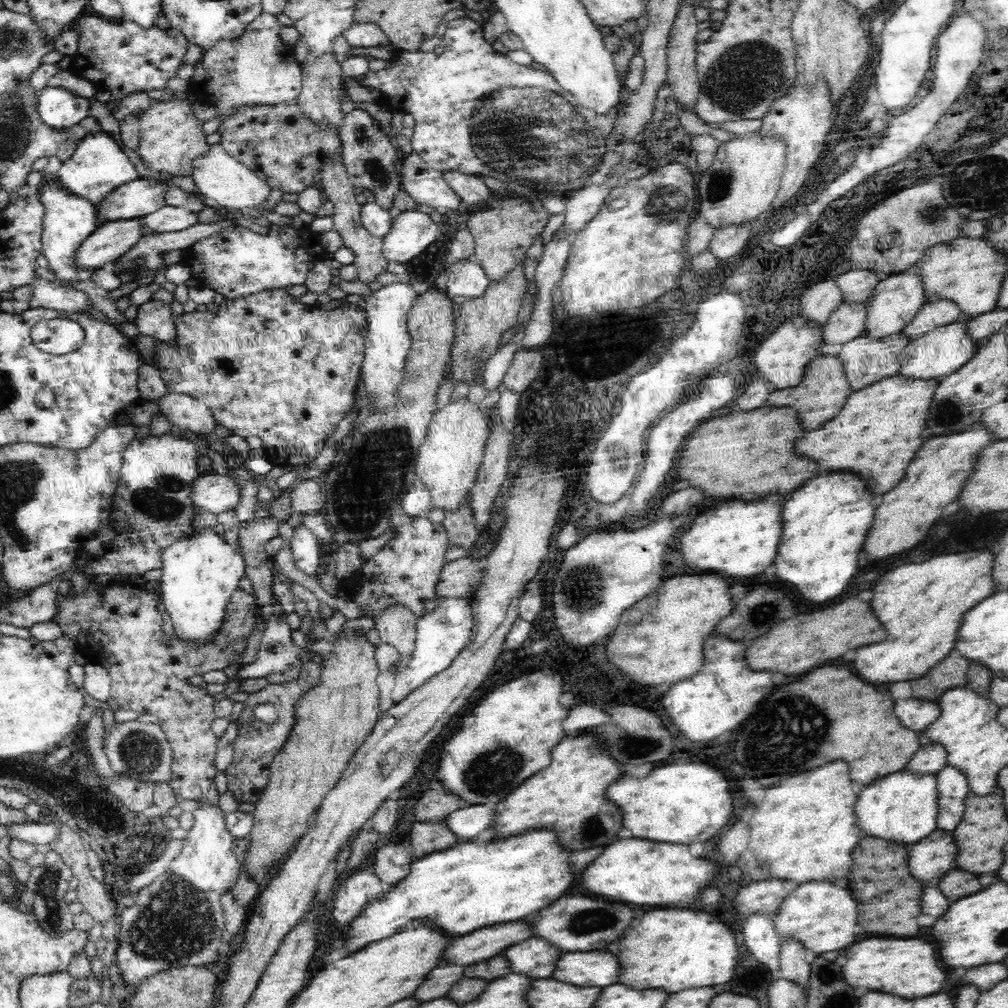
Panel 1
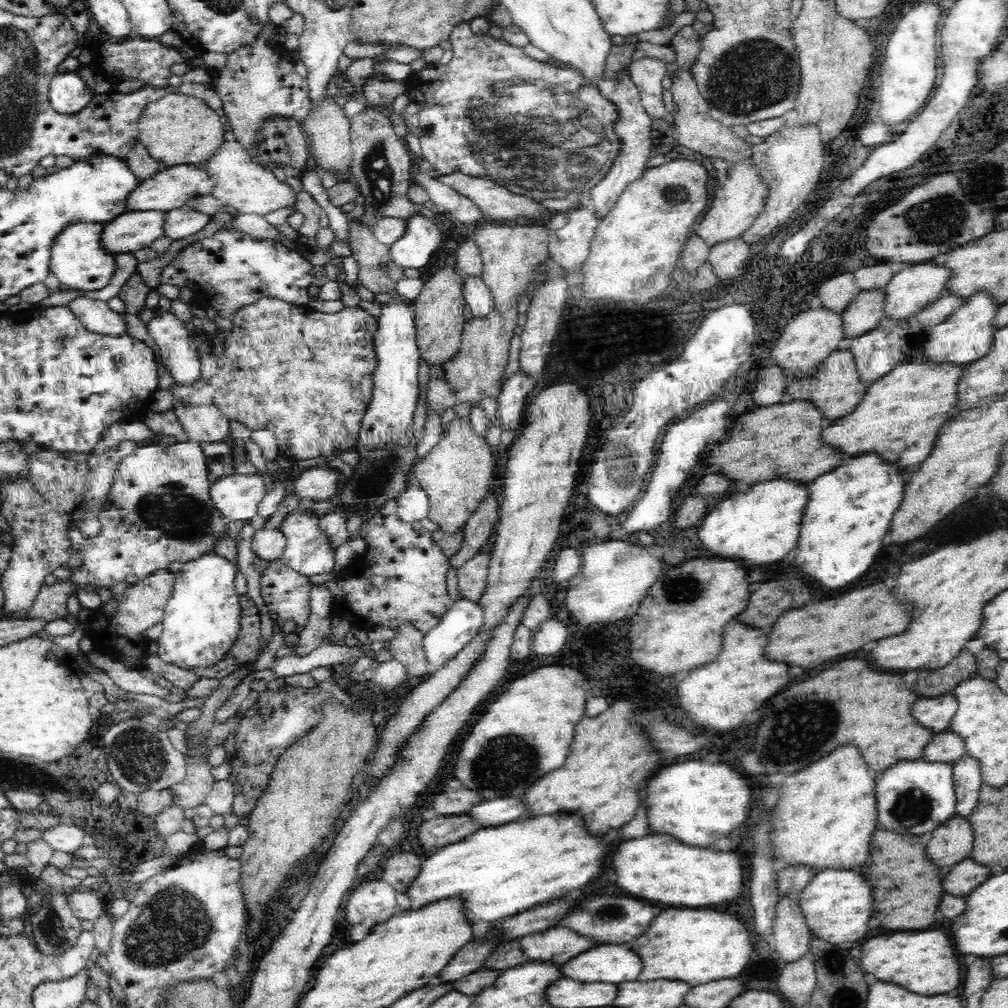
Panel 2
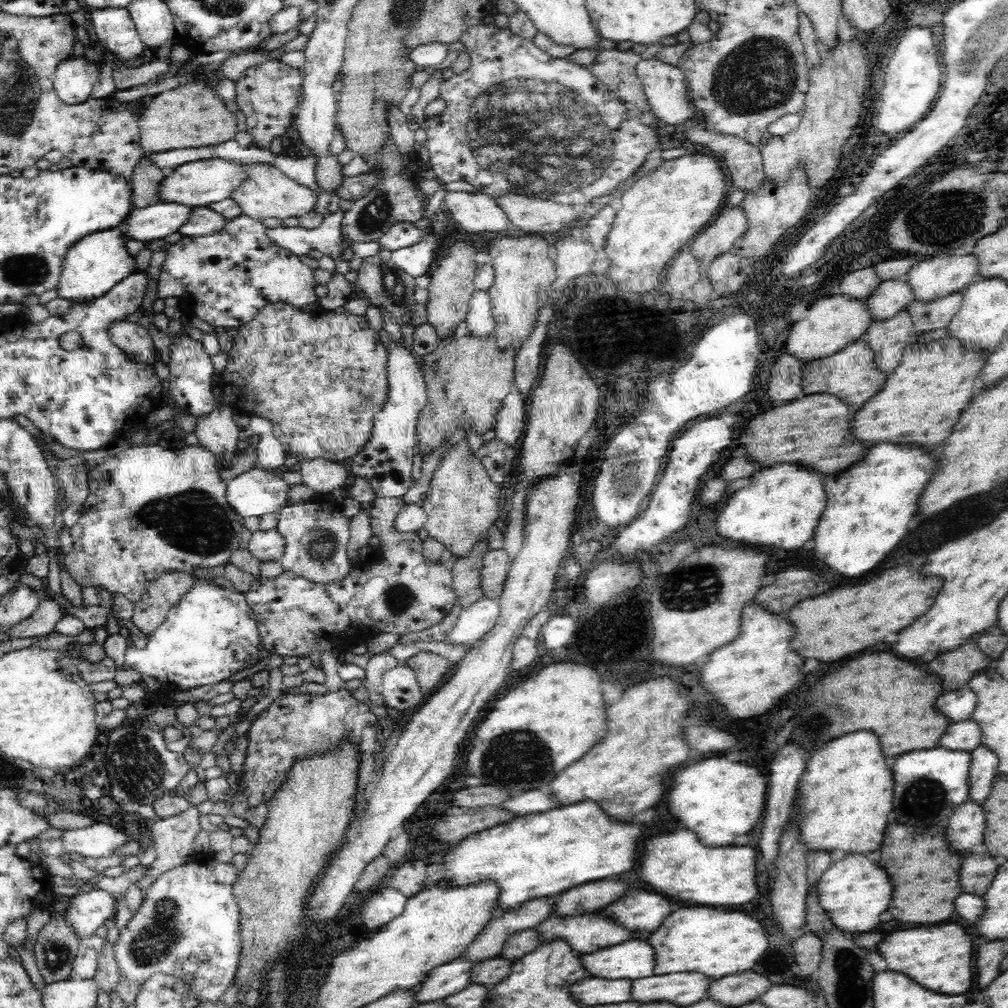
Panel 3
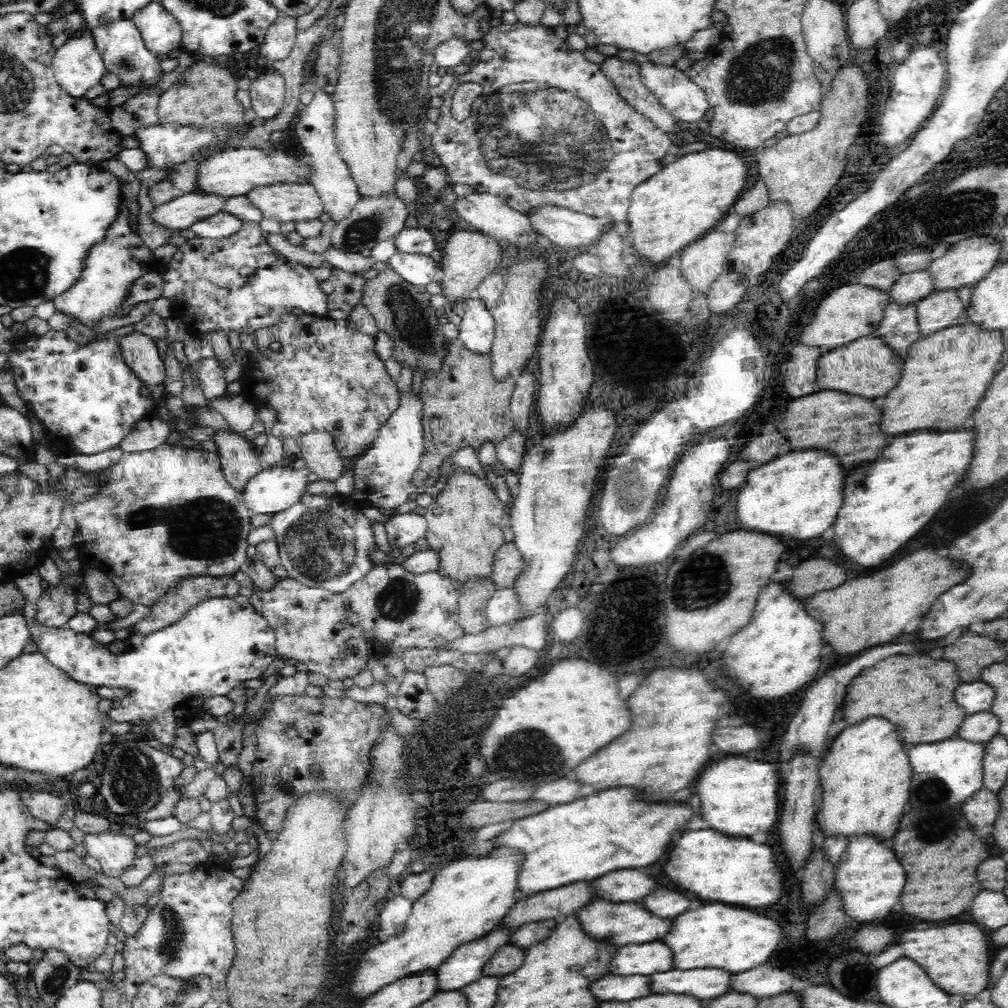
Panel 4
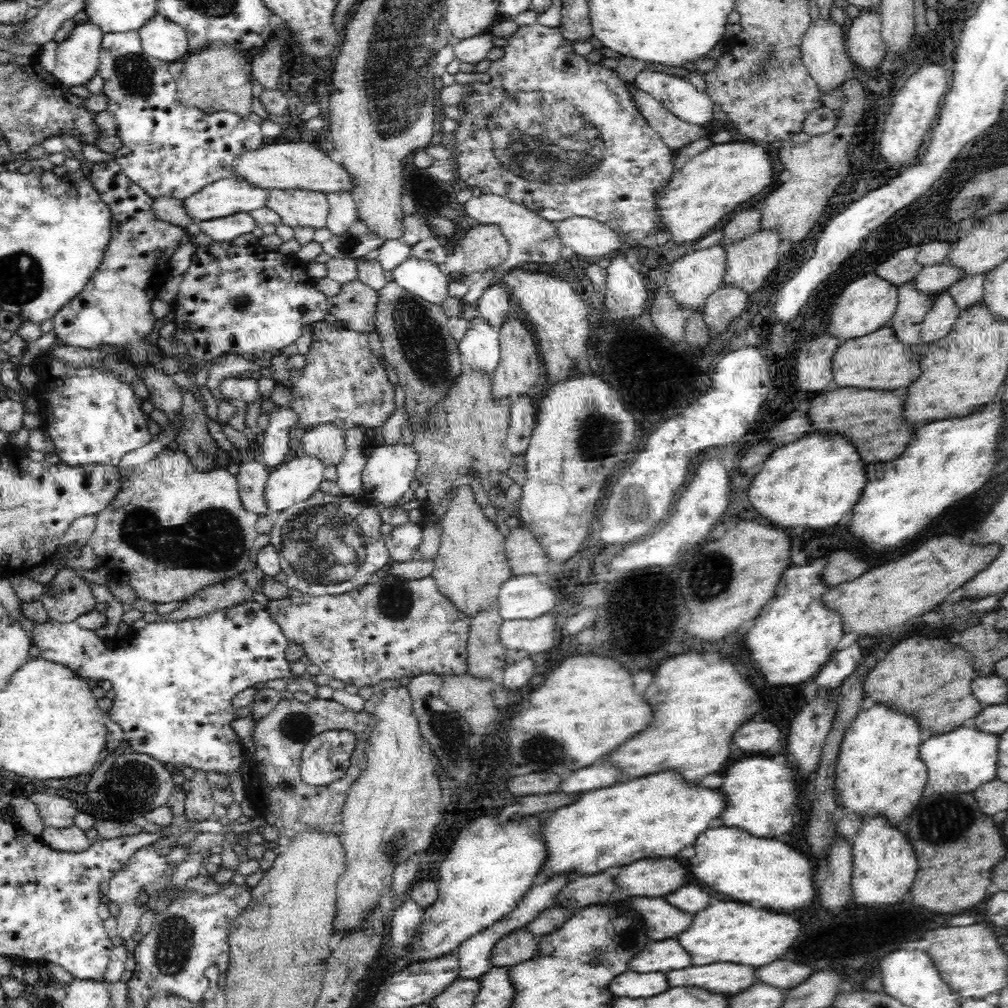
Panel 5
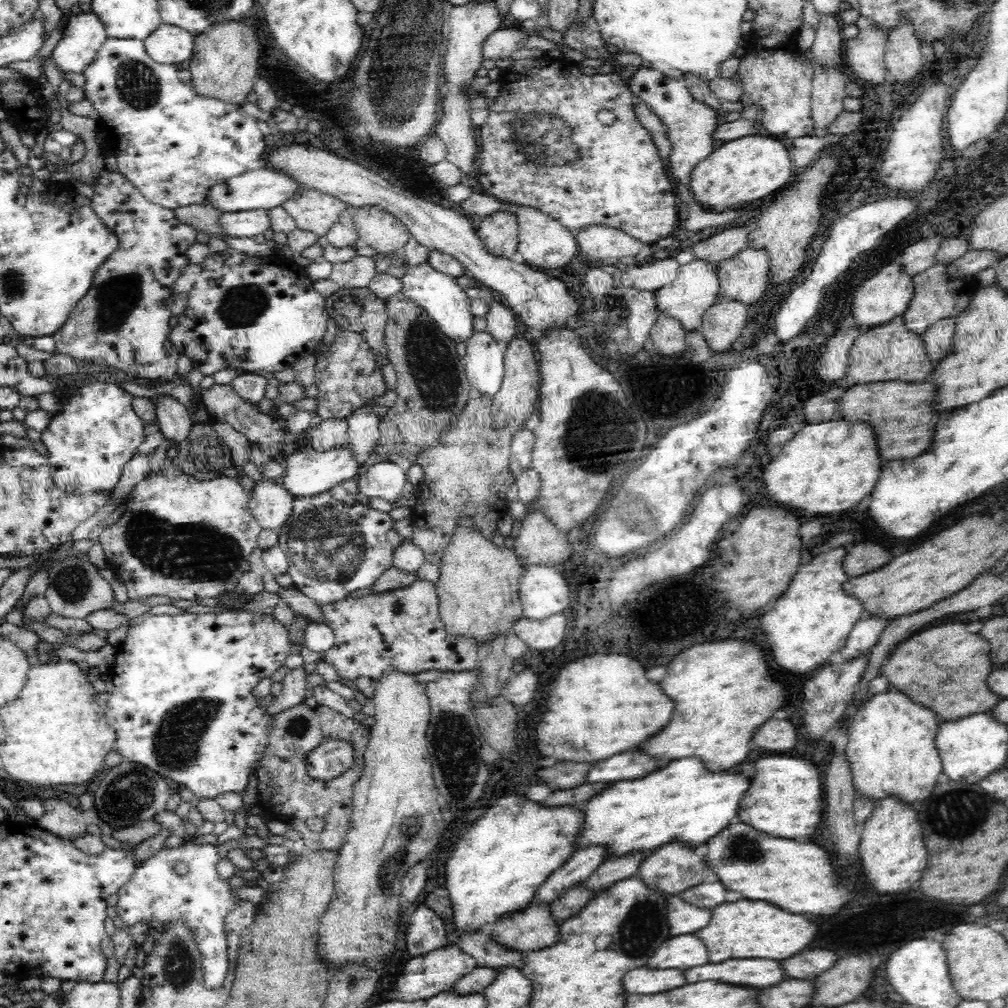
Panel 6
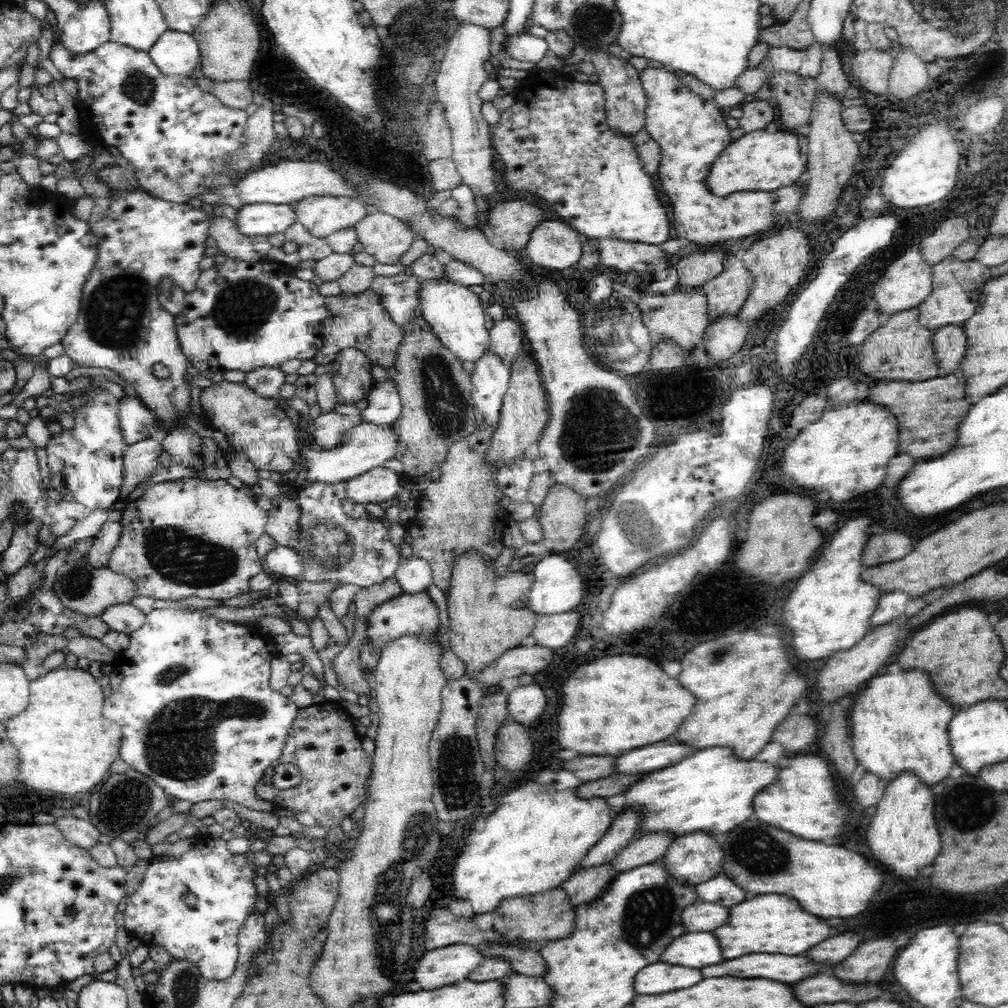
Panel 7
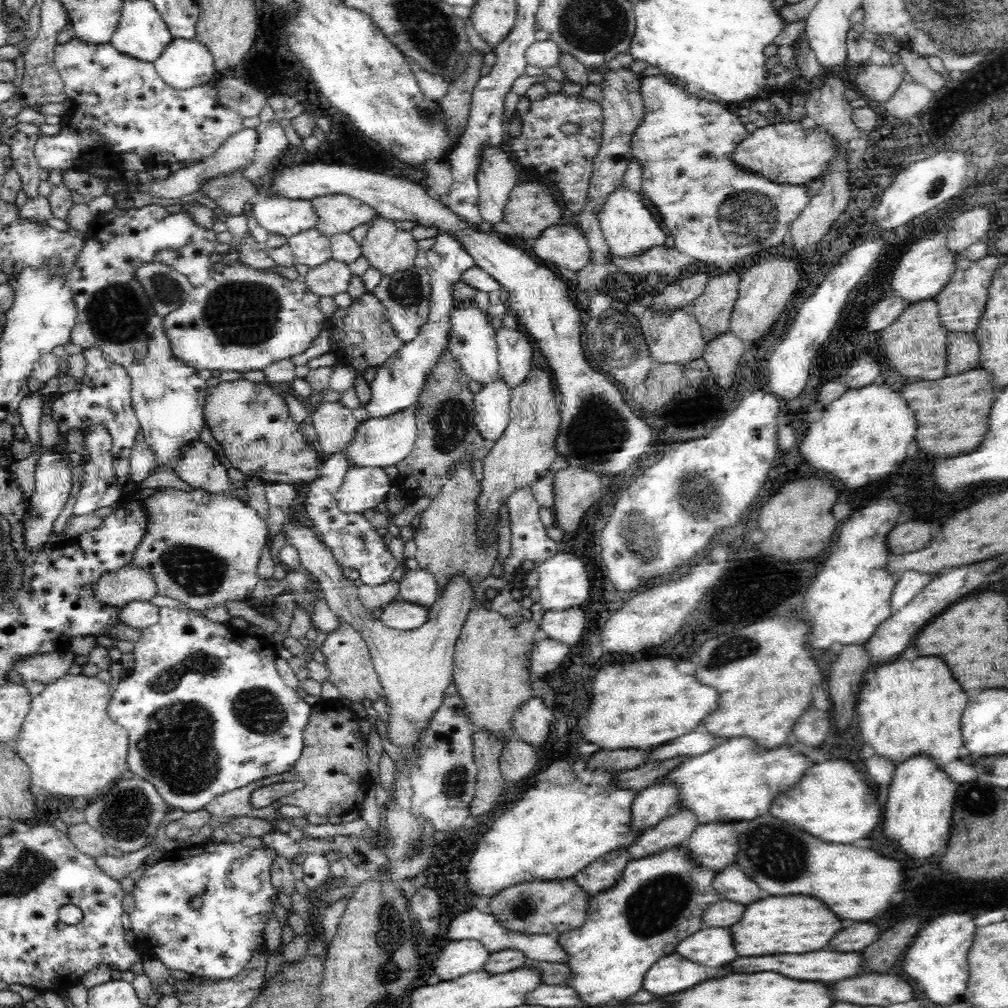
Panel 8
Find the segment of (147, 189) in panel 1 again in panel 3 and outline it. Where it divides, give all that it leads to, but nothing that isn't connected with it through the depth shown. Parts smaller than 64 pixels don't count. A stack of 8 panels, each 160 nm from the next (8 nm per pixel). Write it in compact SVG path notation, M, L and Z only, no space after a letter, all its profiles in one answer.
M209 158L208 160L197 160L186 162L172 169L170 174L166 174L160 186L157 187L157 200L164 203L176 203L189 207L208 207L210 202L230 197L236 186L244 182L244 167L234 160L222 158Z

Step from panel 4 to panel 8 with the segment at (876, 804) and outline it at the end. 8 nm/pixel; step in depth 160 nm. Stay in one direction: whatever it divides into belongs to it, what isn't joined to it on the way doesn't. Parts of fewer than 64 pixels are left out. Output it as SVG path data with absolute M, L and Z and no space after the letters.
M914 658L914 660L896 660L878 665L869 669L863 679L862 692L858 695L858 716L860 724L858 730L864 736L864 742L870 744L878 755L886 757L900 764L907 758L918 754L932 757L937 768L946 769L948 762L959 757L960 747L964 745L964 737L960 732L960 720L964 714L964 708L968 704L968 698L964 687L952 678L952 672L940 662L940 658Z

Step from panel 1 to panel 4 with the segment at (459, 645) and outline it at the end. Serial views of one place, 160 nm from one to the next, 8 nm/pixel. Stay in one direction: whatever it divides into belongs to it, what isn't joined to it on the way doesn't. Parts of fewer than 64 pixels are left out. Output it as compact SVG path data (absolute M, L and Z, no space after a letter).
M513 587L496 588L494 595L488 600L486 623L500 626L510 620L516 620L518 612L517 591Z

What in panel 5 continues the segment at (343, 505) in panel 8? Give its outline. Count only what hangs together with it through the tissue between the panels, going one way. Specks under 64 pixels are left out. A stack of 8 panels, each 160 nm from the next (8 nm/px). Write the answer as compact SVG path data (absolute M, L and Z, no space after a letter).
M377 442L374 444L374 452L368 456L368 461L362 476L364 494L376 500L385 507L398 505L405 492L416 484L415 472L418 468L418 453L408 446L384 446Z

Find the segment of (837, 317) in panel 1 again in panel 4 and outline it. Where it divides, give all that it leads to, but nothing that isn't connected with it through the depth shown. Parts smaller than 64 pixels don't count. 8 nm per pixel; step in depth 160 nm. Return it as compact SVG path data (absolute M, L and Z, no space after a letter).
M926 268L924 270L900 274L899 278L888 288L890 302L896 302L898 305L917 303L934 292L932 277L928 276Z

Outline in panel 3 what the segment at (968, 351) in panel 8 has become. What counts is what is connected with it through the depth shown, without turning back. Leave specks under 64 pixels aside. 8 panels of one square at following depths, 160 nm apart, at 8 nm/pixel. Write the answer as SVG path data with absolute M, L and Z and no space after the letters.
M954 292L931 301L912 301L907 311L912 315L918 334L948 326L963 304L963 295Z

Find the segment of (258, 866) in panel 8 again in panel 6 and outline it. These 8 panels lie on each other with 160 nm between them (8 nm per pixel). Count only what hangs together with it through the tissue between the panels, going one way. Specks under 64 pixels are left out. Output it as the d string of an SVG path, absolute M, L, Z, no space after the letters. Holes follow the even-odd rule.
M185 841L175 848L164 847L156 851L150 858L144 858L135 866L134 874L128 882L120 887L115 906L116 914L125 924L148 924L152 920L162 922L187 922L191 926L196 947L200 949L203 968L204 985L208 989L218 989L223 986L226 974L230 968L228 959L228 939L225 931L225 920L232 906L239 898L232 892L230 882L220 878L216 864L220 862L218 847L214 844L196 845ZM178 862L186 862L188 872L178 875L174 867Z

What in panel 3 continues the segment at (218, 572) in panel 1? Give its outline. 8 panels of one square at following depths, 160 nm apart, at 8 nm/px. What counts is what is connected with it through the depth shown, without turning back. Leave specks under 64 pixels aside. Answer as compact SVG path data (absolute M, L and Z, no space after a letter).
M196 578L192 585L180 602L168 610L164 622L147 637L143 649L126 646L126 667L160 682L156 690L146 694L156 706L170 706L170 698L176 690L226 680L261 661L256 657L256 650L262 637L245 594L225 590L210 578Z

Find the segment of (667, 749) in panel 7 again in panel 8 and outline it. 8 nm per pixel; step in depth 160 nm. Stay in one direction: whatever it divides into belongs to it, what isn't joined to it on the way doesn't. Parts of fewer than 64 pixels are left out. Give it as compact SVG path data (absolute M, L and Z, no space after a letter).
M692 730L690 734L684 734L680 738L674 738L670 742L666 742L663 746L658 746L651 750L648 761L661 761L682 755L683 757L694 757L696 755L705 754L718 746L722 739L708 734L708 732L700 732L700 730Z

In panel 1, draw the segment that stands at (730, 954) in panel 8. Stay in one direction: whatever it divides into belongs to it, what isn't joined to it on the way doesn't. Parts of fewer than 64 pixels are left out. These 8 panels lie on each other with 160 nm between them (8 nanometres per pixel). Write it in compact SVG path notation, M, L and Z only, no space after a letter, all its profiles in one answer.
M608 952L563 953L552 978L574 986L610 986L620 976L620 962Z

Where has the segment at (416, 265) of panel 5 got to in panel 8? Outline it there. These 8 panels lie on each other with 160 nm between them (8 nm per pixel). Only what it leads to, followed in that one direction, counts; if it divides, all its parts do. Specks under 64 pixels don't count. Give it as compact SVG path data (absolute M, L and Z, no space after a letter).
M453 298L448 310L448 350L462 365L469 380L484 386L500 375L497 355L496 329L490 325L482 310L477 307L476 299L460 300Z

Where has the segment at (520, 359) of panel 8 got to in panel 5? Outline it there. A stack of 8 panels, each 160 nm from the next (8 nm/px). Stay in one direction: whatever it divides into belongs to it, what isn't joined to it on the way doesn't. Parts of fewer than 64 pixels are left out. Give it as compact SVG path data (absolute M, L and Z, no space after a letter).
M500 282L486 287L477 302L479 317L492 326L502 326L510 310L511 294L508 291L509 288Z

